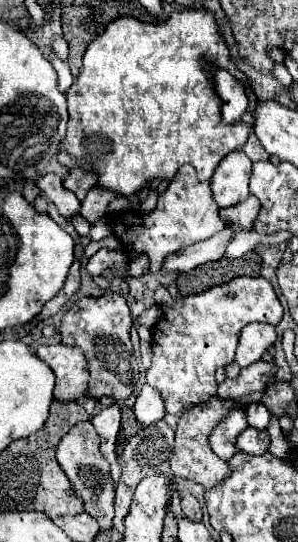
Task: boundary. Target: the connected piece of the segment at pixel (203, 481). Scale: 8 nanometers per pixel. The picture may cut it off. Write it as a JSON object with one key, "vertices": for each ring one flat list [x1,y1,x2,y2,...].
{"vertices":[[211,397,203,405,193,405,191,409,187,409,181,415,181,419,177,423,179,427,177,427,177,433,175,433,173,454,169,459,174,477,192,480,207,489,213,487,213,485,219,485,229,475,227,463,217,459,217,455,211,451,211,447,207,443,207,437,213,431,213,427,228,415,231,407,235,407,233,401]]}

